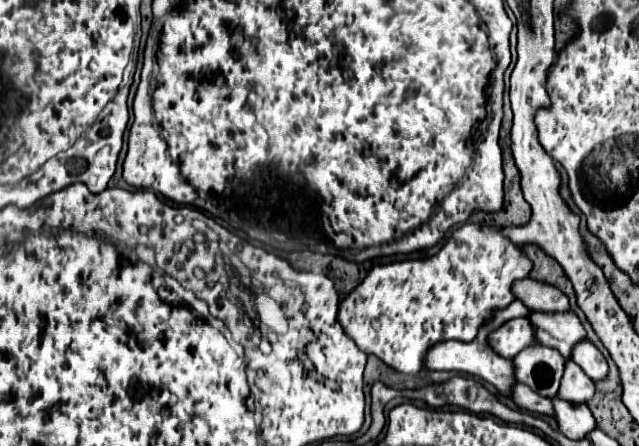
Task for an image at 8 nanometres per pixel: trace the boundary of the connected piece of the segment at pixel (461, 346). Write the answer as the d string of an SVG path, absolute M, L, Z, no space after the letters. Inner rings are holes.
M514 300L508 308L498 310L494 320L484 324L478 332L478 336L472 342L440 342L434 348L430 348L430 352L426 354L426 366L428 370L456 370L456 372L466 372L470 376L478 376L490 384L494 384L498 388L500 394L504 396L512 396L512 388L516 386L516 378L514 378L514 360L510 358L502 358L500 354L494 354L488 336L498 330L498 326L502 326L502 322L508 322L510 318L522 318L532 314L532 310L528 310L528 306L520 300Z

